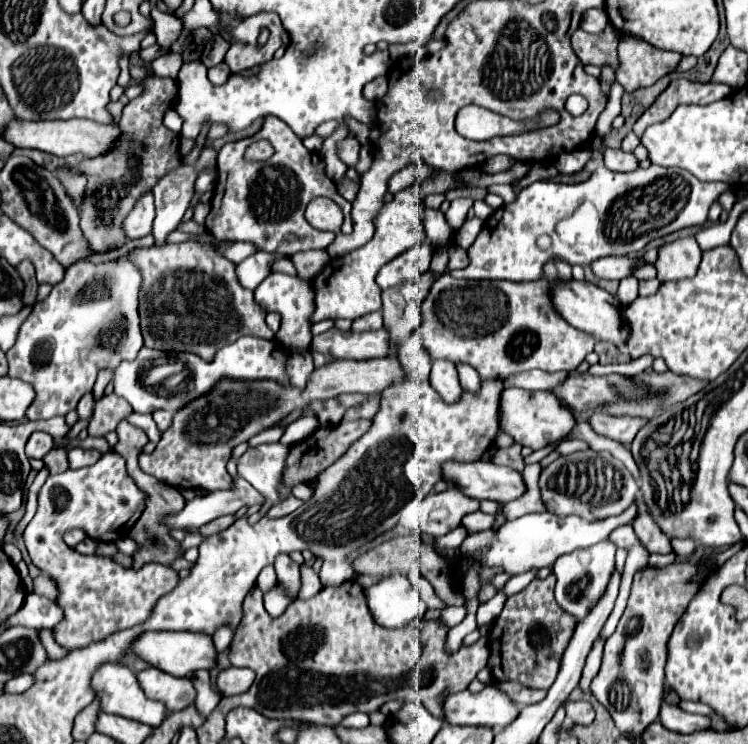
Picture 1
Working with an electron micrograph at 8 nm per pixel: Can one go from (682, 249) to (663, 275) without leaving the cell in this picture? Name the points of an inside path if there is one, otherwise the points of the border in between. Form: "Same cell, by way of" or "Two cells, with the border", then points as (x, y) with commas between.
Same cell, by way of (669, 267)

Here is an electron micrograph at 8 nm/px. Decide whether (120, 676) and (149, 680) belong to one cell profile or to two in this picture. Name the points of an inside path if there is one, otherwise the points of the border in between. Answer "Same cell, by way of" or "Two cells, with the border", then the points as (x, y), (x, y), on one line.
Two cells, with the border (136, 671), (138, 683), (140, 684), (142, 691), (144, 691), (144, 693), (150, 699), (161, 701), (162, 703), (164, 703), (164, 705), (171, 712)

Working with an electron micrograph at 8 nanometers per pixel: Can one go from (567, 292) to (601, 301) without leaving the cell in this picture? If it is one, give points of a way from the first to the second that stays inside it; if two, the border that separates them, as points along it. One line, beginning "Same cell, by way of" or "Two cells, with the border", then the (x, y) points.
Same cell, by way of (582, 306)

